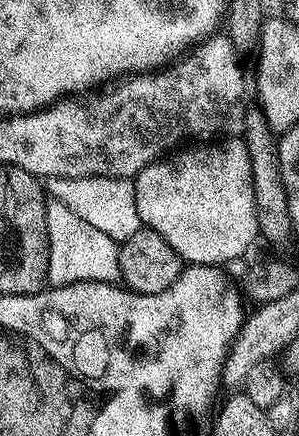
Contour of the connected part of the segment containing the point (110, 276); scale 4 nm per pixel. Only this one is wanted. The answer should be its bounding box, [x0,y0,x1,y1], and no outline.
[46,199,121,286]

